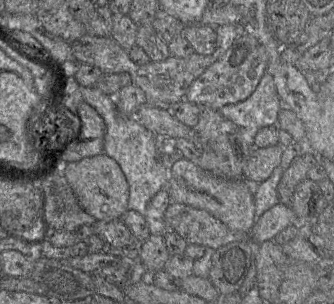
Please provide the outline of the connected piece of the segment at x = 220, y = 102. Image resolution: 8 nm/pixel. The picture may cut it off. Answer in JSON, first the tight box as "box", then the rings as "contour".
{"box":[184,33,268,110],"contour":[[[241,33],[226,53],[210,65],[190,85],[184,99],[198,106],[207,106],[215,110],[227,104],[247,99],[256,89],[267,71],[268,55],[259,41],[248,33]]]}

